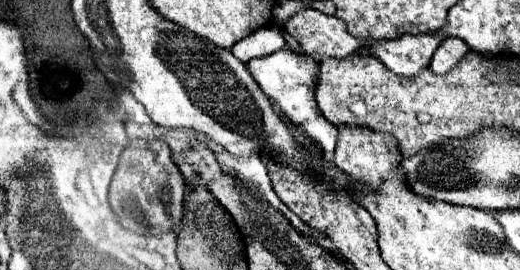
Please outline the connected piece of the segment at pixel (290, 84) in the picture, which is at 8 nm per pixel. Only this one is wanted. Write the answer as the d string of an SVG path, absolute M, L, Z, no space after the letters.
M284 47L268 57L252 59L248 65L250 65L250 73L256 79L258 87L266 93L268 99L276 101L276 105L282 109L286 119L294 125L302 125L306 135L314 139L316 143L320 143L326 157L332 157L338 129L330 127L330 123L326 123L326 119L318 115L318 105L314 103L314 79L318 79L318 61L306 55L292 53L288 47Z

